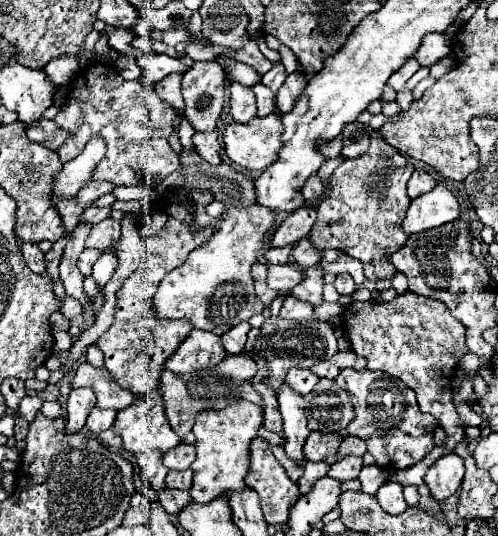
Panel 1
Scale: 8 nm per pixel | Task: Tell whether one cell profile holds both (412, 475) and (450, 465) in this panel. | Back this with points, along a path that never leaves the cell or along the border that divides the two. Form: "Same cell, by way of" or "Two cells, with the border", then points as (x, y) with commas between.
Two cells, with the border (423, 483), (424, 476), (428, 473), (430, 466), (432, 466), (432, 464), (436, 462), (438, 458), (441, 458), (443, 455)

